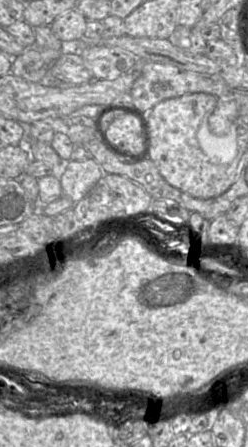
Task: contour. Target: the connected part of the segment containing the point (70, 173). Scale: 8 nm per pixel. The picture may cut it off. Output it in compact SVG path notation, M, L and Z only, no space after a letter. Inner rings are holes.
M93 159L84 161L68 161L60 176L62 196L78 202L104 176L99 164Z

